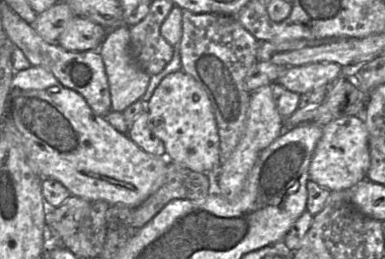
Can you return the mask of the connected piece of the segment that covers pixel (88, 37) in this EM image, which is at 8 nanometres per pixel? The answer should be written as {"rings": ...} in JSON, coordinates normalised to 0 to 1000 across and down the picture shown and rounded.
{"rings":[[[192,62],[161,124],[151,170],[177,197],[223,201],[255,193],[281,116],[262,97],[205,62]]]}

